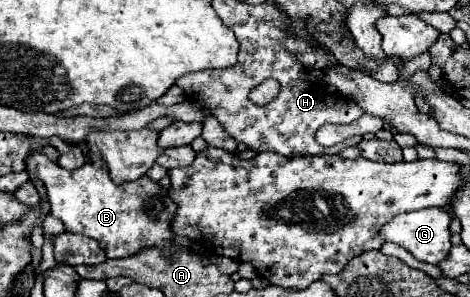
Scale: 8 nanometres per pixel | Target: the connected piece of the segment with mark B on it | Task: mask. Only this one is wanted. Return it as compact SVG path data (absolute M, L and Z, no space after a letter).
M29 154L25 164L27 172L41 180L47 188L51 204L49 214L59 218L67 232L99 240L107 258L125 258L139 252L143 246L169 248L171 252L175 250L171 246L173 238L169 228L177 204L169 198L167 190L149 176L117 186L105 170L105 164L87 162L77 170L65 170L45 154Z

